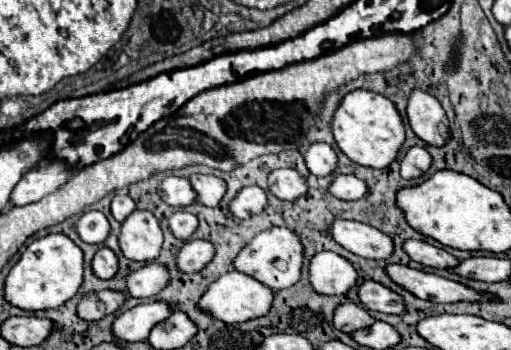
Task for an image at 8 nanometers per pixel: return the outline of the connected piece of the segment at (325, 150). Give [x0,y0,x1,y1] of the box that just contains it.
[306,143,338,177]

